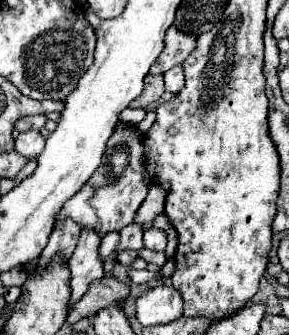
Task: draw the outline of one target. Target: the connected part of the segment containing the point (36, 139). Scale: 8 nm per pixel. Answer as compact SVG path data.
M30 130L30 132L22 132L18 138L16 138L16 152L26 156L26 158L38 158L38 154L44 150L44 136L36 130Z

